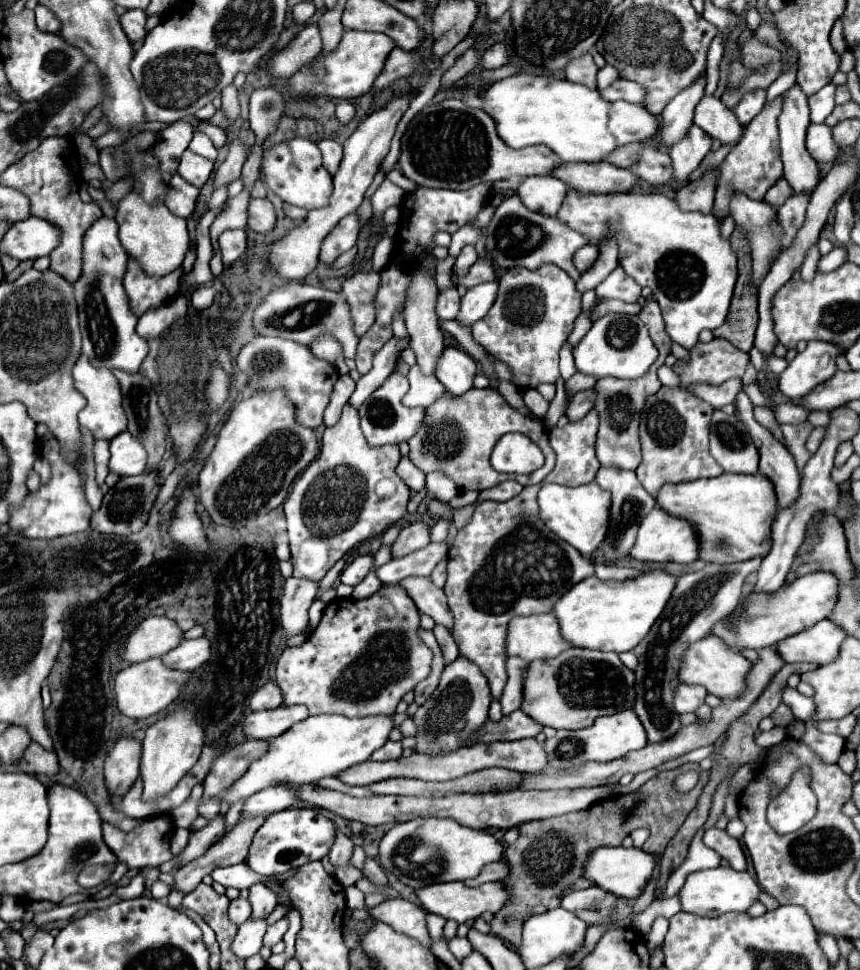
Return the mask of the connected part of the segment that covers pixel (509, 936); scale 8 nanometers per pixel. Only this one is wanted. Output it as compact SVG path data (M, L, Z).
M686 763L686 769L700 771L700 783L696 789L688 795L680 795L674 791L674 779L680 775L680 767L674 771L660 771L656 777L646 781L636 791L616 795L610 799L604 799L590 809L578 811L578 813L566 813L560 817L548 817L540 821L528 821L518 825L520 837L516 843L512 843L506 851L506 865L508 865L508 877L504 881L498 881L508 889L508 905L500 909L500 913L492 919L492 933L500 939L512 943L514 947L520 947L522 941L522 925L530 917L532 909L536 905L542 905L546 909L554 909L560 905L564 893L570 893L572 889L584 889L590 887L592 881L584 877L584 865L588 859L588 853L598 847L614 847L622 845L624 837L628 837L634 829L646 827L650 831L650 837L646 841L646 849L650 853L662 853L668 845L668 841L676 835L680 825L690 813L690 807L694 809L698 803L698 797L708 783L710 771L704 771L698 763Z

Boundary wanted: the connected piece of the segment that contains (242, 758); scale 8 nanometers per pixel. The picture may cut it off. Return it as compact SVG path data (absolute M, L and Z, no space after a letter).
M246 739L244 743L228 747L224 753L220 753L220 757L216 757L212 769L208 771L208 777L202 783L204 785L204 799L200 807L202 817L212 819L214 815L220 813L218 807L220 793L228 785L232 785L232 781L236 781L256 757L262 757L266 751L268 751L266 741Z

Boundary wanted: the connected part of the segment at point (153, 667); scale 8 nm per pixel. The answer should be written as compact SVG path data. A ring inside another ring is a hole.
M148 659L148 661L140 661L140 663L132 663L130 667L122 669L116 675L114 681L114 689L116 689L116 701L118 701L118 709L132 717L132 719L144 719L150 715L156 715L160 711L164 711L170 703L174 703L184 685L188 683L192 673L184 673L184 671L176 671L176 669L168 669L162 659Z

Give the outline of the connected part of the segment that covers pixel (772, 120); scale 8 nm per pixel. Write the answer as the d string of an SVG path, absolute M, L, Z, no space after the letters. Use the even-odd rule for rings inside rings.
M782 97L772 101L768 107L764 107L754 121L748 123L740 143L728 153L724 163L720 165L720 175L718 175L718 187L716 187L716 201L714 201L714 211L718 211L716 219L722 221L730 209L728 201L730 195L742 193L754 201L762 201L766 191L784 175L782 165L780 165L780 143L778 143L778 133L776 133L776 119L782 111Z

